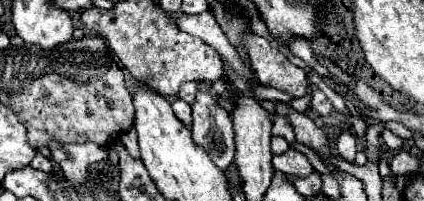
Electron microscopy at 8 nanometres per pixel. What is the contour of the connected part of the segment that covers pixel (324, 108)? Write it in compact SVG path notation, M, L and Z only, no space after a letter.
M313 89L313 99L311 99L311 109L319 115L319 117L327 117L331 111L333 111L333 107L331 107L331 103L327 101L327 97L319 91L319 89Z

